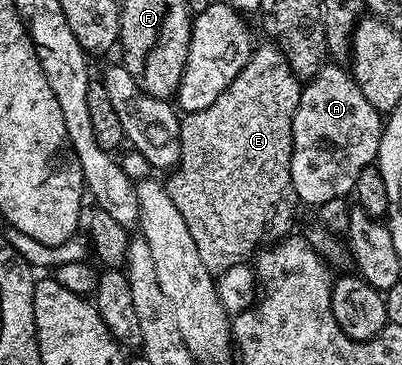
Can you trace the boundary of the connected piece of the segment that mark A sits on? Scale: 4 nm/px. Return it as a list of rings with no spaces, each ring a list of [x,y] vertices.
[[[324,64],[319,68],[316,76],[303,85],[300,104],[292,120],[292,188],[295,199],[299,203],[307,202],[311,208],[317,208],[336,197],[346,198],[353,191],[360,172],[377,159],[382,139],[383,115],[368,104],[364,92],[360,92],[354,83],[353,73],[341,68],[338,64]]]

